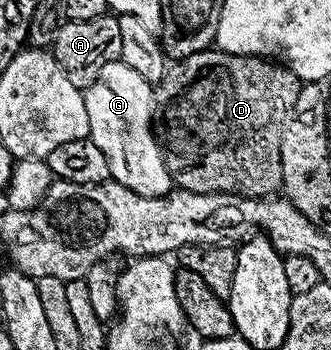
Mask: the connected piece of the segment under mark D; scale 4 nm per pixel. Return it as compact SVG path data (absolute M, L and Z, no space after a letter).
M214 47L203 49L188 57L168 64L167 73L154 86L155 104L153 106L153 125L157 136L167 156L167 169L171 172L172 182L179 189L188 189L190 193L232 193L242 197L273 197L283 188L281 175L281 135L287 115L291 112L293 103L297 103L297 95L301 88L299 76L286 64L276 63L271 59L261 57L242 57L232 53L223 53Z

